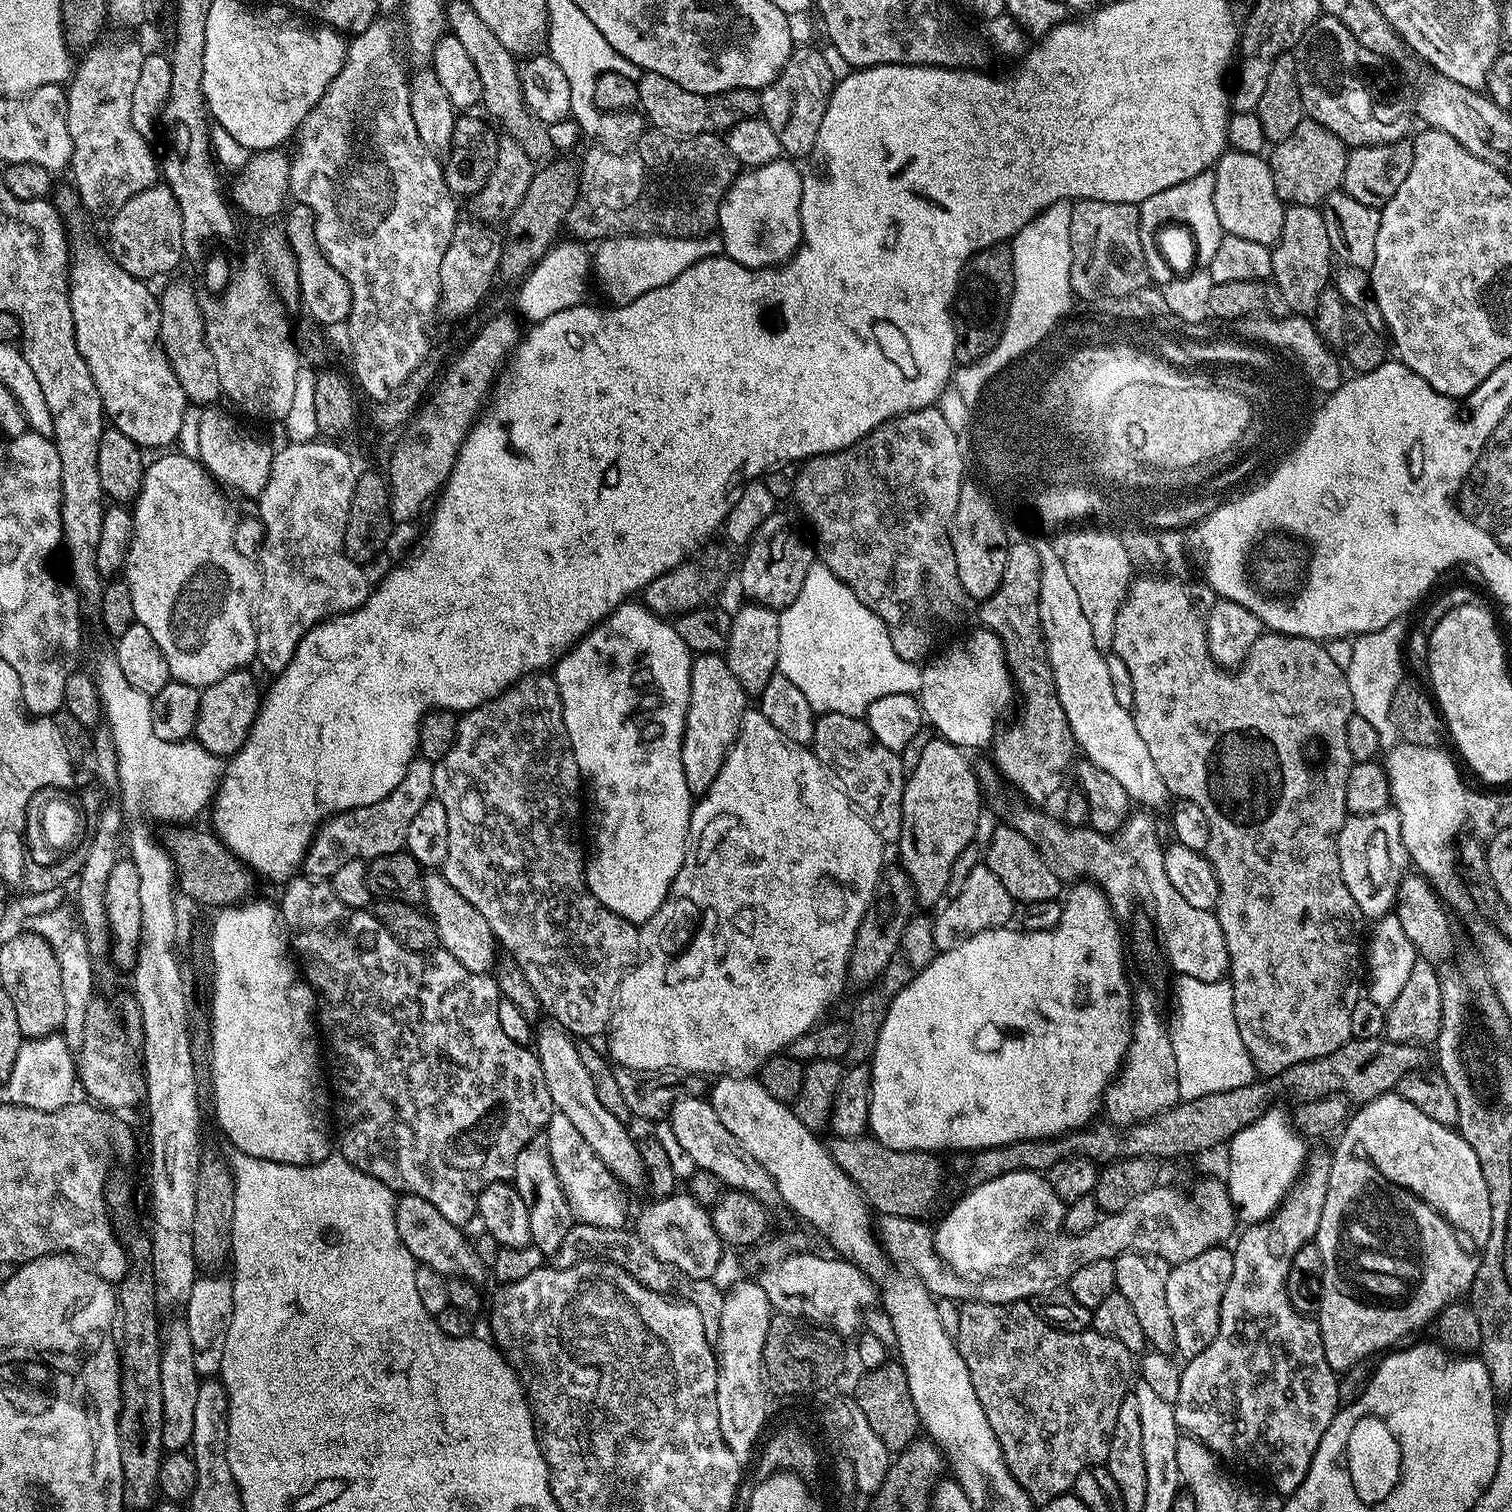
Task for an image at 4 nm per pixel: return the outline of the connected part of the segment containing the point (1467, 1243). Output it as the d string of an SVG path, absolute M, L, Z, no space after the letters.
M1395 1090L1382 1094L1378 1098L1371 1100L1369 1104L1359 1105L1349 1115L1347 1124L1344 1125L1339 1133L1340 1141L1336 1144L1336 1149L1330 1152L1330 1182L1326 1190L1326 1206L1322 1206L1322 1222L1318 1222L1318 1230L1316 1231L1315 1244L1322 1254L1322 1266L1324 1273L1322 1274L1322 1282L1320 1283L1320 1307L1318 1309L1318 1323L1320 1333L1322 1334L1322 1346L1326 1350L1326 1362L1330 1362L1333 1372L1339 1374L1347 1370L1350 1366L1354 1366L1358 1362L1375 1357L1375 1352L1379 1354L1387 1353L1389 1350L1395 1349L1401 1342L1407 1338L1411 1332L1416 1332L1419 1328L1424 1328L1435 1321L1436 1316L1447 1304L1457 1303L1461 1298L1467 1297L1472 1291L1472 1283L1474 1282L1474 1274L1478 1274L1478 1262L1480 1261L1480 1253L1486 1246L1488 1241L1488 1227L1490 1226L1490 1193L1486 1191L1486 1177L1482 1175L1482 1166L1478 1163L1478 1158L1474 1154L1474 1150L1470 1150L1470 1142L1466 1142L1460 1137L1456 1128L1447 1128L1438 1122L1434 1122L1434 1118L1426 1118L1426 1114L1422 1114L1422 1110L1418 1110L1418 1106L1413 1106L1411 1102L1406 1102L1406 1098L1402 1098Z

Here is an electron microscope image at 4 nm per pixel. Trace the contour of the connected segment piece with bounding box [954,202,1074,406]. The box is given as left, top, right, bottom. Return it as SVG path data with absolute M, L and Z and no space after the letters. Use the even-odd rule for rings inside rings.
M1061 202L1050 206L1012 237L1014 258L1014 294L1002 334L994 346L970 365L961 365L954 372L954 386L970 406L977 405L989 382L1005 368L1017 363L1037 347L1048 333L1072 311L1074 293L1070 286L1070 218L1072 204Z

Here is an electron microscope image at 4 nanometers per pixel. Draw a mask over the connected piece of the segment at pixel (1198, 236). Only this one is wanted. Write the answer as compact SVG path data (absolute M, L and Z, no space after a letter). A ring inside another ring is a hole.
M1211 171L1200 172L1194 178L1186 182L1178 183L1177 186L1168 190L1159 191L1143 200L1139 207L1139 240L1146 246L1155 243L1157 232L1169 224L1182 224L1189 227L1195 238L1197 246L1196 263L1199 267L1206 268L1214 258L1215 251L1224 233L1221 230L1221 222L1214 208L1214 182L1215 175Z

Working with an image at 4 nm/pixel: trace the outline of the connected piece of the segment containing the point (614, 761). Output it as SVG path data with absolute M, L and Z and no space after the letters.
M625 602L619 608L615 608L610 615L604 617L604 621L596 625L591 632L587 632L573 648L568 649L554 665L554 675L556 685L558 686L558 694L562 698L562 714L566 722L566 734L572 743L574 750L574 758L578 762L578 770L581 777L586 781L586 788L592 791L592 804L596 807L596 817L592 820L592 848L590 844L590 855L587 857L584 865L584 877L588 883L590 894L594 894L594 898L598 898L598 902L602 902L602 906L606 906L606 910L610 910L614 914L618 914L622 918L626 918L631 924L643 926L648 920L654 918L654 914L662 906L662 902L668 897L668 892L672 889L674 878L678 874L678 870L682 870L684 865L684 854L688 850L688 823L692 820L692 810L694 807L694 797L690 789L686 786L686 774L682 770L682 738L684 737L684 723L686 722L686 714L688 713L688 703L690 702L690 674L692 673L692 662L694 653L686 646L686 642L682 642L682 638L678 638L675 627L665 617L655 616L649 608L644 607L640 602Z

